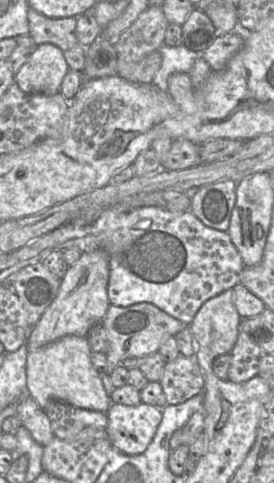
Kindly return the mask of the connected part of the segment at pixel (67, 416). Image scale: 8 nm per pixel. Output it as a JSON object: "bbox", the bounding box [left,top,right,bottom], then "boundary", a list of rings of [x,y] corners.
{"bbox":[44,400,108,440],"boundary":[[[59,400],[49,402],[44,411],[55,437],[62,440],[75,438],[85,428],[105,429],[108,423],[104,412],[79,408]]]}

